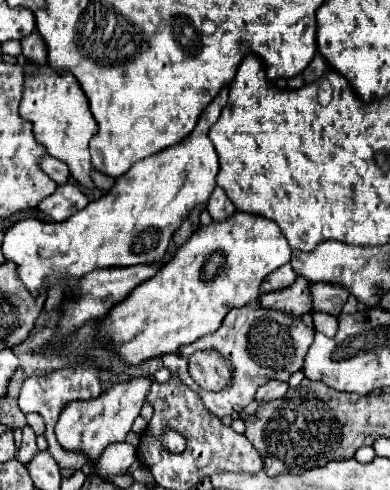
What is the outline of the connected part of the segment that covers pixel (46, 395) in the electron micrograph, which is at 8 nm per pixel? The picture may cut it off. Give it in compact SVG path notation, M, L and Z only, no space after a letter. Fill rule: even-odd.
M79 364L77 368L65 368L65 370L57 370L49 376L33 376L31 380L25 380L21 386L21 394L19 394L19 408L23 414L29 412L37 412L43 416L45 420L45 438L49 444L49 452L55 458L55 462L61 468L73 468L73 470L81 470L81 466L87 464L85 456L79 456L77 452L63 452L63 448L59 446L57 438L55 438L55 422L59 418L59 414L63 412L63 408L73 402L73 400L91 400L97 398L101 394L101 382L99 382L99 370L93 364Z

